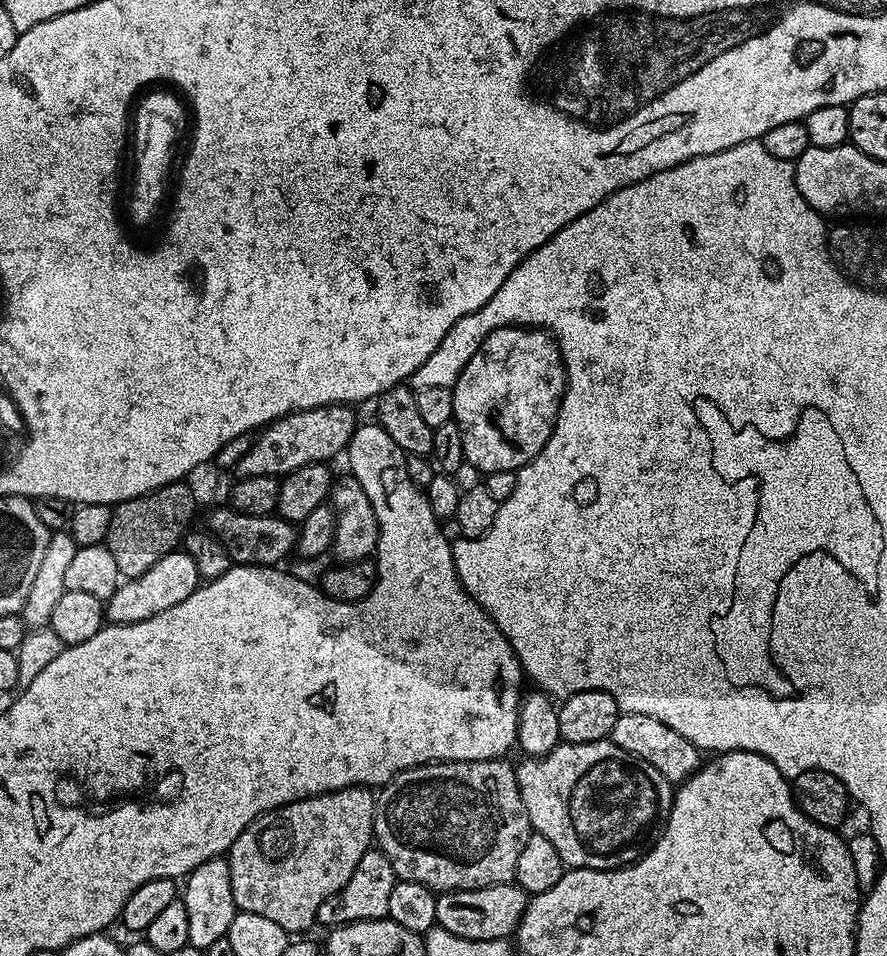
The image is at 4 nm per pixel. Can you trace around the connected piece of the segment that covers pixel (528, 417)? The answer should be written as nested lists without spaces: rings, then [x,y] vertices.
[[[519,326],[494,330],[486,338],[486,342],[482,342],[479,348],[477,348],[474,358],[470,358],[470,362],[466,362],[466,366],[460,371],[458,382],[452,387],[452,393],[454,394],[454,422],[459,426],[460,433],[462,434],[465,461],[467,461],[469,465],[472,463],[473,466],[480,471],[480,474],[497,472],[498,470],[516,472],[517,470],[526,467],[542,450],[542,446],[546,446],[546,442],[554,430],[560,403],[564,397],[565,383],[564,359],[560,353],[559,346],[556,345],[556,341],[552,339],[551,334],[544,331],[542,328],[521,328]]]

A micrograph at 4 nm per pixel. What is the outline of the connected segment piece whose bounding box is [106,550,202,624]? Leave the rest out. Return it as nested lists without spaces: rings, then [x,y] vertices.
[[[183,550],[167,552],[150,570],[125,579],[114,590],[114,594],[106,602],[106,620],[108,624],[133,624],[146,618],[154,618],[154,614],[162,614],[162,610],[170,610],[170,606],[178,606],[178,602],[186,602],[190,594],[199,588],[202,581],[198,574],[198,566],[194,566],[194,558]]]

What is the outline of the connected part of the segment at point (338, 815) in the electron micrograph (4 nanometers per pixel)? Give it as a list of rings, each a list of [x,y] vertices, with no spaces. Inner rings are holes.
[[[353,786],[324,792],[320,796],[307,796],[263,812],[238,838],[226,853],[230,870],[230,890],[234,890],[234,902],[241,912],[262,914],[262,918],[271,918],[278,922],[282,930],[290,934],[304,934],[308,927],[316,924],[318,906],[326,902],[354,874],[354,866],[362,862],[362,854],[370,851],[374,844],[374,814],[376,813],[376,796],[368,786]]]

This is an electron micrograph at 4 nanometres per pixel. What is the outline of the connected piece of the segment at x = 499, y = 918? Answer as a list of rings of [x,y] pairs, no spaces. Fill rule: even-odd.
[[[495,884],[474,890],[458,890],[437,895],[436,921],[439,927],[450,934],[458,934],[458,938],[471,940],[503,940],[515,933],[520,924],[522,914],[526,910],[529,893],[519,884]]]

